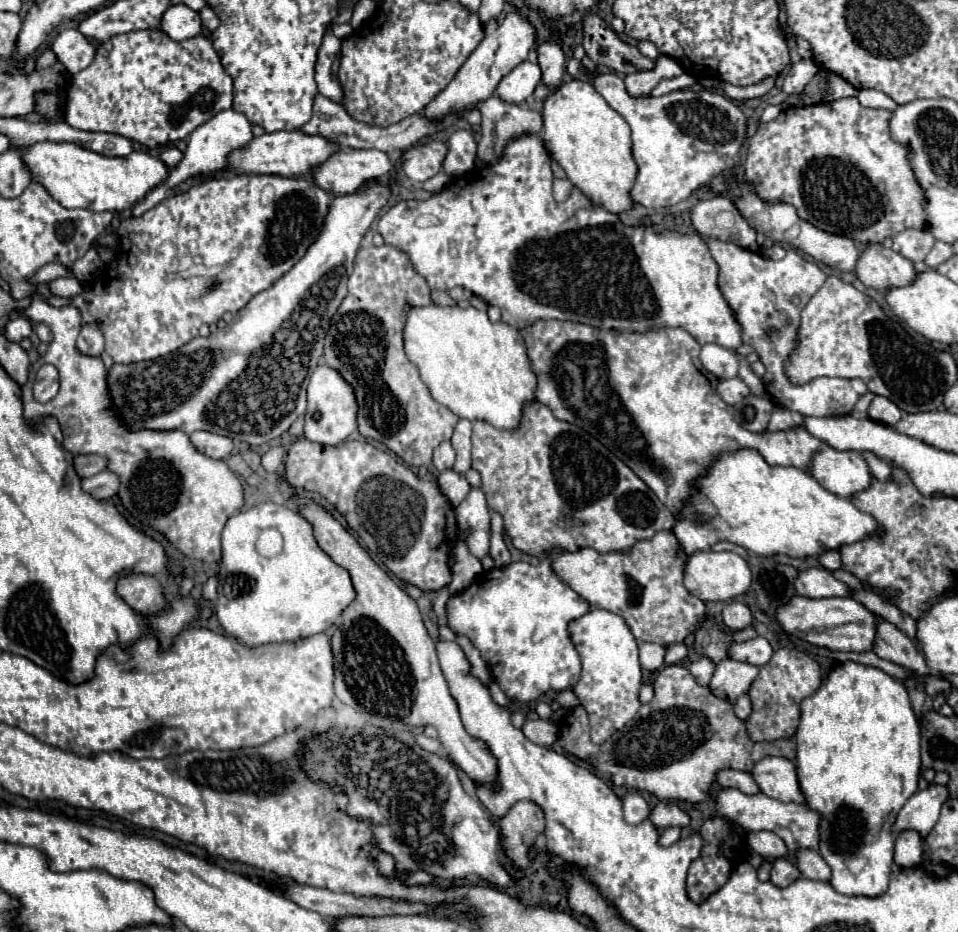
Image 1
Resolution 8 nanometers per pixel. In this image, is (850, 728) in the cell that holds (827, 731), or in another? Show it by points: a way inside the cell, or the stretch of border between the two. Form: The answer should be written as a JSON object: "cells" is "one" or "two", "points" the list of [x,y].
{"cells":"one","points":[[839,727]]}

